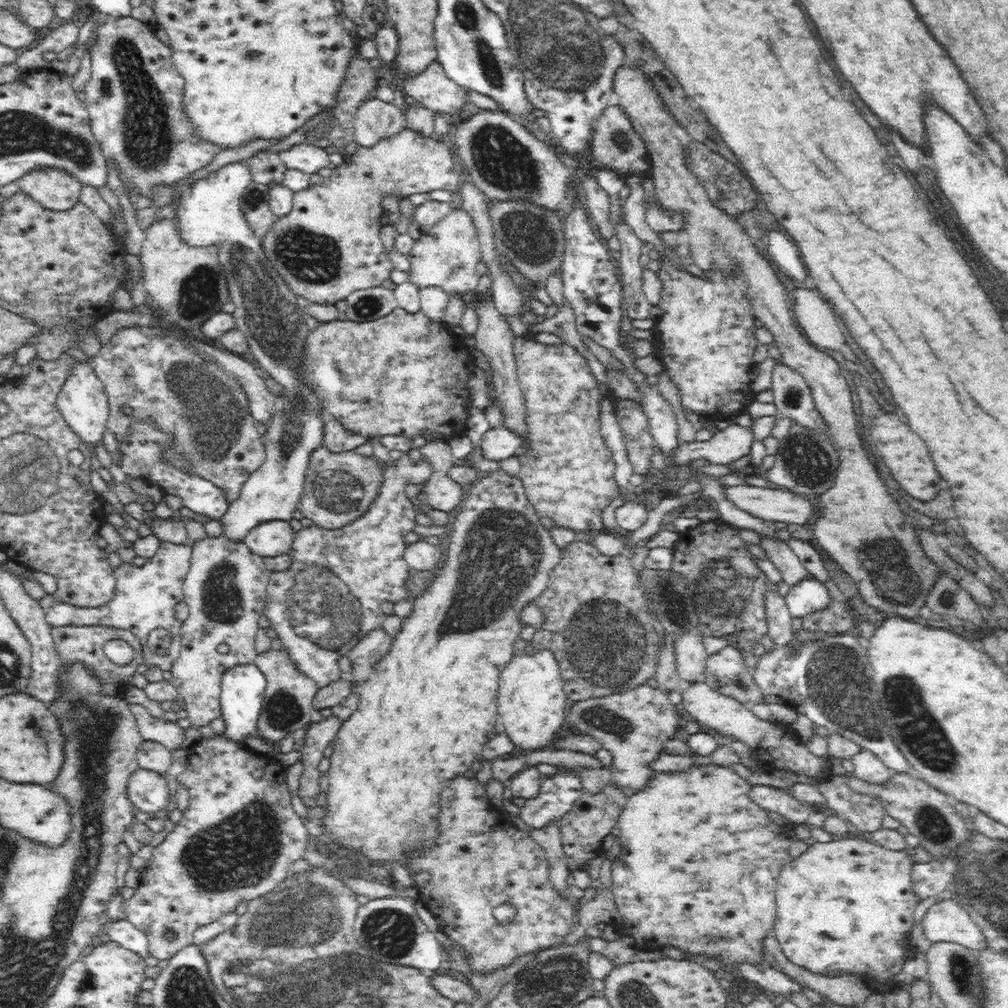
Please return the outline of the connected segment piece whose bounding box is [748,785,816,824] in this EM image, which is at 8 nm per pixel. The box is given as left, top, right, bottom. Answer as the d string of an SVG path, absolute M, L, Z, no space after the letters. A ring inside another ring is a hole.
M754 786L748 792L750 800L765 808L767 811L777 812L787 818L788 822L803 824L808 820L810 813L816 808L798 800L785 790L770 786Z

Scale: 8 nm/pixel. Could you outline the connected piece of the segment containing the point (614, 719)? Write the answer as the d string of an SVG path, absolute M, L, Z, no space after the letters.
M643 685L624 694L612 694L604 696L604 698L584 701L575 703L572 706L570 713L566 716L566 721L580 732L592 734L596 740L602 743L604 750L611 752L613 761L608 771L611 783L616 785L618 789L630 788L636 793L647 790L658 774L652 769L652 763L660 758L660 755L663 754L664 744L672 739L679 727L679 718L675 707L668 699L668 693Z

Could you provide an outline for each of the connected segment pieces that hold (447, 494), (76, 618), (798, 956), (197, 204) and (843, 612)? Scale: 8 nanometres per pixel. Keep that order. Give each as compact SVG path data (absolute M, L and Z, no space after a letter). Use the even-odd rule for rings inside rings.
M427 442L419 451L426 458L425 466L430 471L420 494L425 496L425 502L429 507L446 513L452 512L464 502L466 486L450 478L450 470L456 466L456 462L448 442Z
M161 541L160 548L154 556L146 559L142 566L132 563L122 563L113 569L115 591L112 598L96 608L80 608L68 603L56 602L45 609L45 619L48 625L54 628L60 626L108 626L131 632L138 643L144 648L144 670L151 672L154 668L169 670L173 659L181 656L182 638L180 626L182 621L174 617L174 606L184 601L184 580L190 572L192 547ZM165 628L170 632L173 642L169 648L168 657L155 656L149 651L148 635L151 630Z
M854 833L846 839L832 839L828 842L817 842L809 846L806 852L786 863L780 872L780 882L777 884L775 894L777 900L777 913L773 924L772 936L777 938L785 958L792 964L805 968L814 974L845 974L850 976L864 976L864 980L870 984L870 988L878 988L884 992L890 992L893 986L899 983L892 982L896 974L902 972L906 960L912 958L912 949L910 949L910 933L914 924L914 910L918 906L916 895L912 890L912 879L910 876L912 865L916 864L913 854L903 851L891 851L888 848L880 847L874 843L858 838Z
M248 161L225 165L182 191L182 196L176 206L176 214L173 217L178 237L182 243L188 247L217 250L223 274L227 280L230 301L236 305L233 313L236 328L246 337L249 344L248 353L252 354L264 371L268 372L268 376L277 382L284 395L284 400L276 400L276 404L272 403L274 411L271 412L271 418L266 422L267 432L263 434L264 462L260 468L250 474L236 502L229 503L226 514L221 519L222 534L230 539L238 540L243 540L248 531L261 522L289 521L292 518L300 497L303 495L311 456L317 449L325 447L324 430L326 430L326 422L329 418L319 393L314 392L307 379L304 379L307 377L303 369L304 348L307 346L308 336L312 334L312 328L308 327L308 316L304 316L307 312L297 302L299 296L292 291L292 287L278 274L278 271L272 266L272 261L266 257L263 240L257 238L241 208L241 197L252 181L251 166Z
M836 581L826 582L832 602L828 608L808 614L803 621L803 628L809 631L823 631L828 634L847 634L856 632L854 618L848 609L849 600L840 591Z

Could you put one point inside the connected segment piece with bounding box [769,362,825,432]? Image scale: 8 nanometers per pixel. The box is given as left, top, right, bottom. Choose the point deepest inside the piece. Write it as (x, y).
(792, 397)

